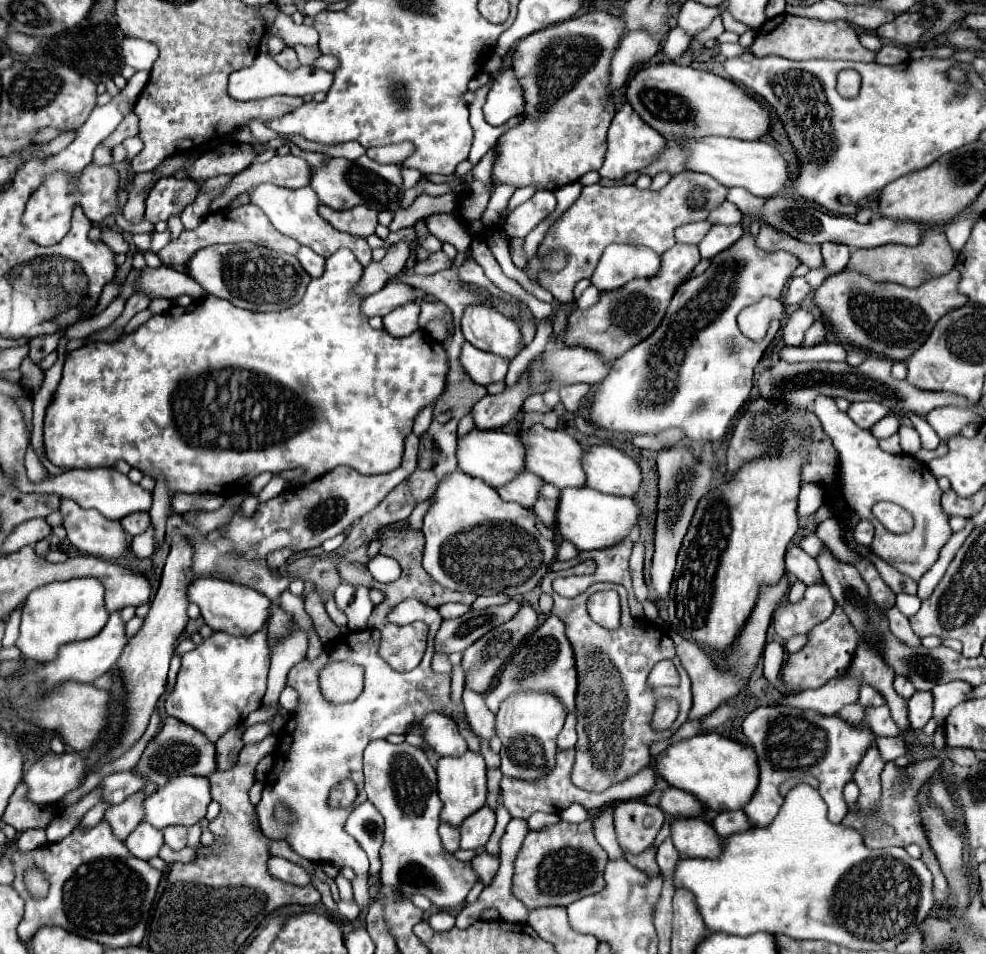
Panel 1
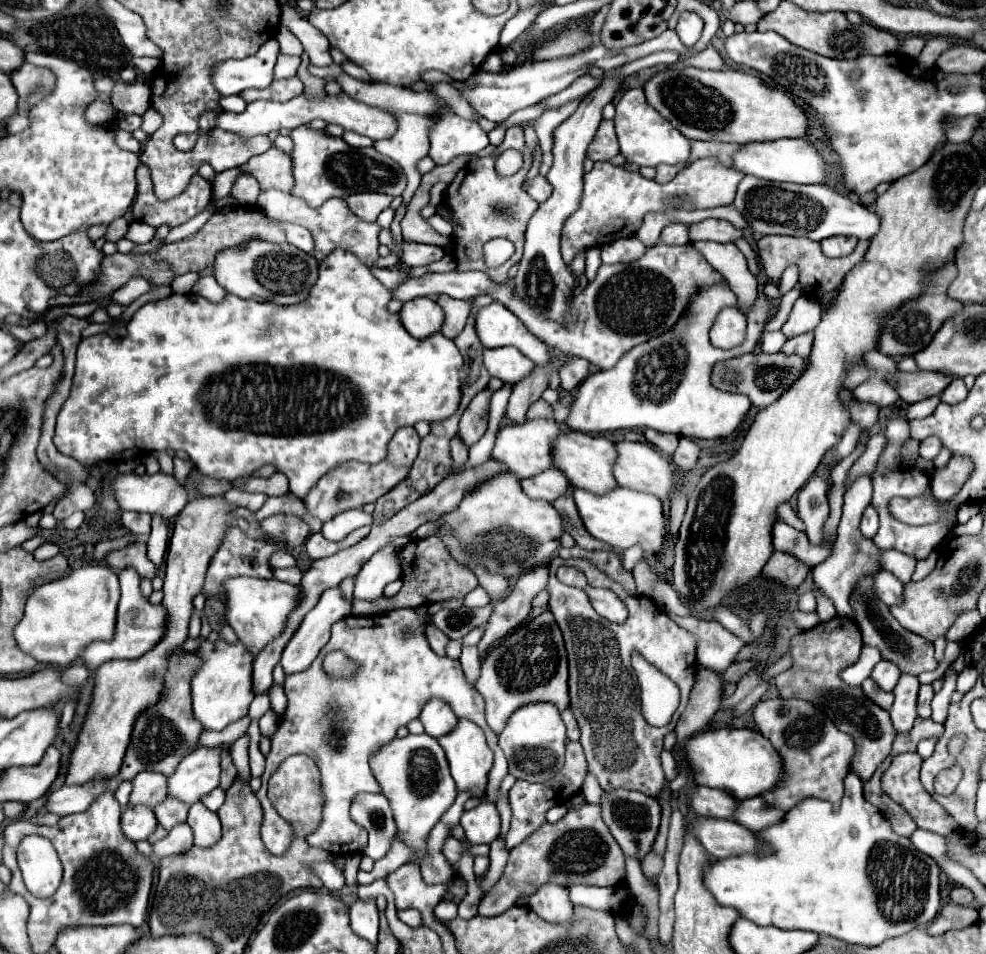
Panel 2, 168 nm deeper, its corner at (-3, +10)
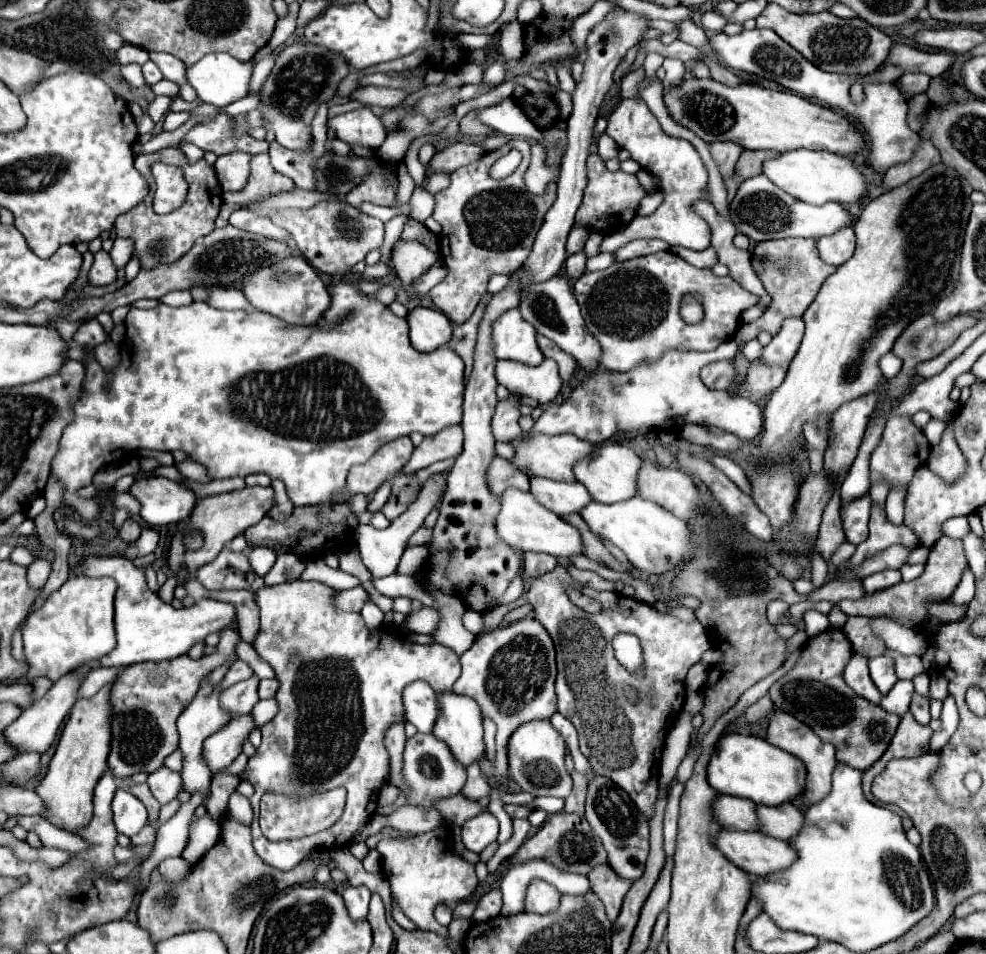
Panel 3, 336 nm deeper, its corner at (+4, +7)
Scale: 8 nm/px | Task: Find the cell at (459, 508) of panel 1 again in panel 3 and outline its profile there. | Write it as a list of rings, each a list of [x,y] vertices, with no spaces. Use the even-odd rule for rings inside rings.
[[[506,489],[500,497],[500,513],[496,517],[496,533],[502,543],[506,543],[510,549],[518,549],[520,553],[548,553],[554,557],[568,559],[570,555],[582,553],[582,539],[576,527],[560,519],[556,513],[544,509],[534,501],[534,497],[520,489]]]

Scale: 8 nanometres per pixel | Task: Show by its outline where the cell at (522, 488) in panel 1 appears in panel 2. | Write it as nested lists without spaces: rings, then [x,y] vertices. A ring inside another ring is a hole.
[[[551,468],[551,470],[545,470],[545,472],[533,476],[533,478],[521,480],[521,486],[529,498],[553,502],[565,494],[565,490],[571,486],[571,482],[561,470]]]

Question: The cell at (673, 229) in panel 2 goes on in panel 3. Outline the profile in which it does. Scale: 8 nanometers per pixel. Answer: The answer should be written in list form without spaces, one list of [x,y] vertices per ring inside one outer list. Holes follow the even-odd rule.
[[[636,239],[620,247],[614,255],[616,255],[616,261],[628,261],[634,257],[642,257],[642,255],[650,255],[650,253],[658,253],[666,249],[670,249],[670,245],[666,245],[666,241],[662,239]]]

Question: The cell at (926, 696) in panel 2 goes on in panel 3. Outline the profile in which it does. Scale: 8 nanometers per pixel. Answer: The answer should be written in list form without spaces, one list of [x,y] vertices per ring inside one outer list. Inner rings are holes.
[[[914,693],[912,697],[912,703],[910,703],[910,713],[914,715],[914,719],[920,723],[920,725],[928,725],[930,721],[930,713],[928,713],[928,699]]]

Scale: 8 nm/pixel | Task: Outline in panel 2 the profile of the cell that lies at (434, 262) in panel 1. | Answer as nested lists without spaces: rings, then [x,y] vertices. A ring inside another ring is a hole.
[[[381,230],[381,244],[391,248],[399,260],[407,266],[427,266],[431,262],[437,262],[445,256],[445,250],[439,246],[419,244],[419,242],[395,242],[391,236],[391,230]]]

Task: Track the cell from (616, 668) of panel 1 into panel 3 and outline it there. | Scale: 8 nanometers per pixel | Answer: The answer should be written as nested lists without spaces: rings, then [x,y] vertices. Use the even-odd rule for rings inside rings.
[[[558,565],[552,573],[538,577],[526,593],[526,599],[534,605],[534,617],[546,627],[556,647],[558,711],[576,727],[580,751],[590,761],[594,773],[610,777],[650,819],[666,731],[672,729],[682,711],[688,669],[712,647],[708,631],[700,621],[684,623],[620,593],[582,587],[582,593],[604,605],[604,611],[598,615],[586,613],[568,599],[564,583],[572,583],[572,577],[566,567]],[[616,633],[636,633],[644,651],[644,675],[632,675],[616,661],[612,649]],[[626,687],[638,693],[636,703],[624,695]]]

